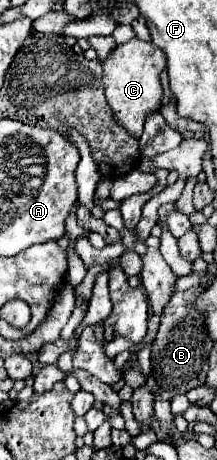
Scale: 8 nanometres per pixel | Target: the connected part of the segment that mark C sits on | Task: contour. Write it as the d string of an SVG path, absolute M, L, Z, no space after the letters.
M137 37L123 45L117 45L109 53L109 57L103 61L105 97L109 101L115 121L121 127L125 127L133 137L141 137L145 117L151 111L157 111L161 107L163 87L161 87L159 75L165 69L165 65L167 65L165 53L161 49L157 49L153 43L145 43Z

